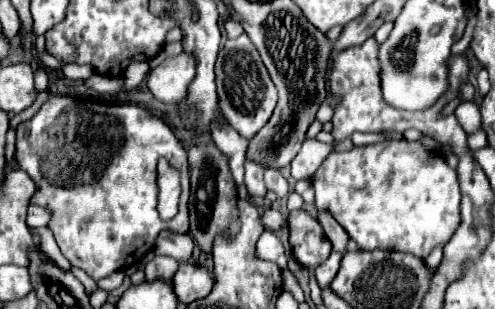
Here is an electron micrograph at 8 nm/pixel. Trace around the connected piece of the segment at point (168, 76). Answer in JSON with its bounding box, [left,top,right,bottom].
[148,54,196,104]

